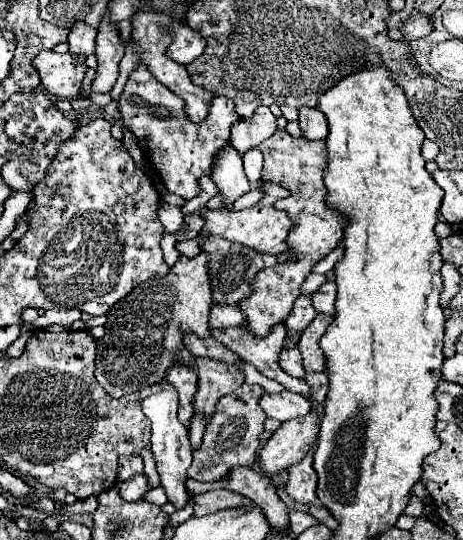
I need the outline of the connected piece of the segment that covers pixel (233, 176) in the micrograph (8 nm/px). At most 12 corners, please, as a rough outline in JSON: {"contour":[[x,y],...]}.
{"contour":[[233,146],[221,148],[213,164],[227,210],[249,190],[243,160]]}

